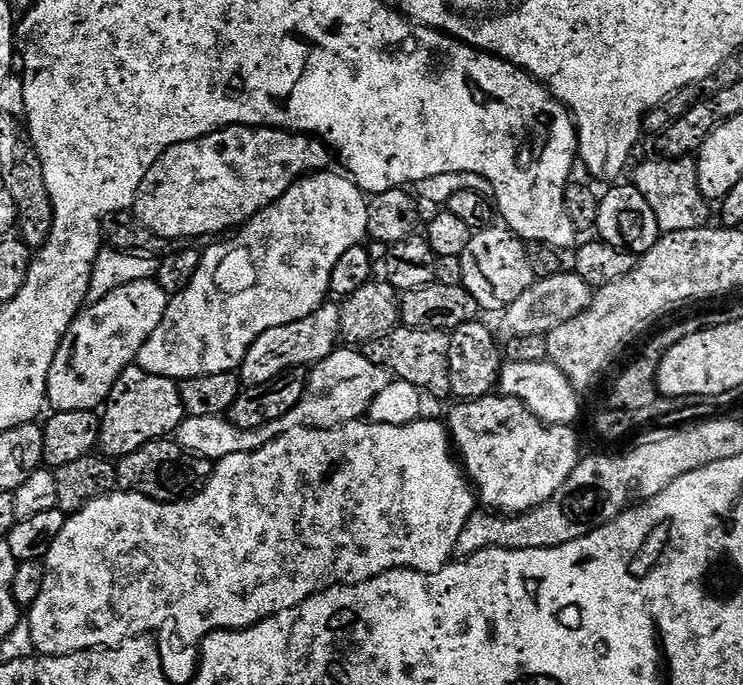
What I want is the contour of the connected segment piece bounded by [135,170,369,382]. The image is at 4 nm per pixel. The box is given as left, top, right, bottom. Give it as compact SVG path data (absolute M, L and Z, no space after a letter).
M325 170L301 176L275 202L267 204L261 212L255 212L245 224L240 225L238 230L233 231L227 238L220 238L215 242L209 243L212 245L208 249L205 247L201 251L200 265L190 282L190 286L186 286L184 292L180 292L169 299L168 308L164 312L162 322L158 322L154 334L150 334L150 338L142 346L140 353L136 355L135 363L150 374L158 374L159 376L166 377L168 380L177 382L186 378L201 376L202 374L235 373L247 354L248 347L254 343L260 334L265 334L266 330L271 330L278 326L286 326L288 323L298 322L312 312L319 310L329 295L330 274L334 270L334 265L338 262L338 258L342 258L342 254L346 254L346 250L350 250L355 244L364 244L368 235L367 218L369 201L366 199L365 193L361 192L360 187L347 175L341 174L339 171L336 171L337 173L332 171Z

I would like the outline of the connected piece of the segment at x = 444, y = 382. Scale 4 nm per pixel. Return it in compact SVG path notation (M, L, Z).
M397 326L384 336L363 345L362 351L374 366L388 369L395 379L410 382L416 388L428 392L448 392L448 355L450 354L449 333L427 332L417 328Z

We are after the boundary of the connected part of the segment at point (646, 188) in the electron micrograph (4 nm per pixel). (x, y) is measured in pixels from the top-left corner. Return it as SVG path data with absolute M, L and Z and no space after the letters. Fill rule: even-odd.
M655 158L656 160L644 160L636 168L630 180L631 187L637 188L642 198L646 200L646 206L654 212L654 218L661 233L681 232L682 230L700 230L708 220L709 201L699 192L696 182L696 169L691 159L669 160L667 158Z

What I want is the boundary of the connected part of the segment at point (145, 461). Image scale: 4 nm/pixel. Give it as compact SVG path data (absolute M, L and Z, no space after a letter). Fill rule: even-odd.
M172 438L151 440L138 446L138 450L119 457L114 467L116 470L115 487L119 491L142 494L146 498L163 504L190 499L203 488L205 480L210 475L209 461L190 455L186 450L182 450L182 446L178 446Z

